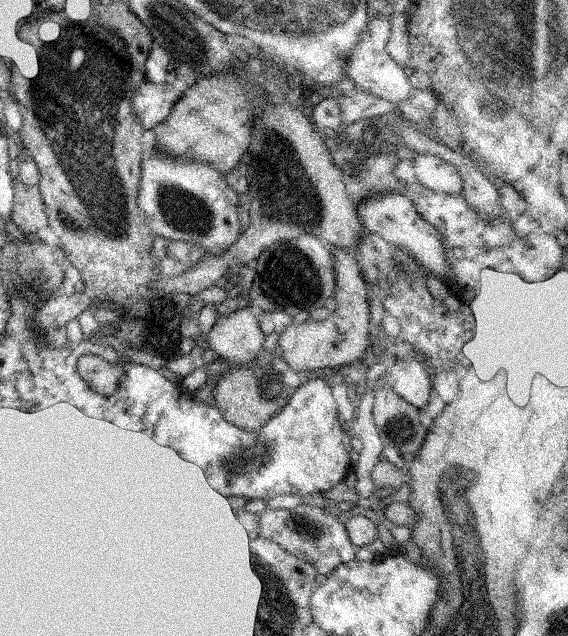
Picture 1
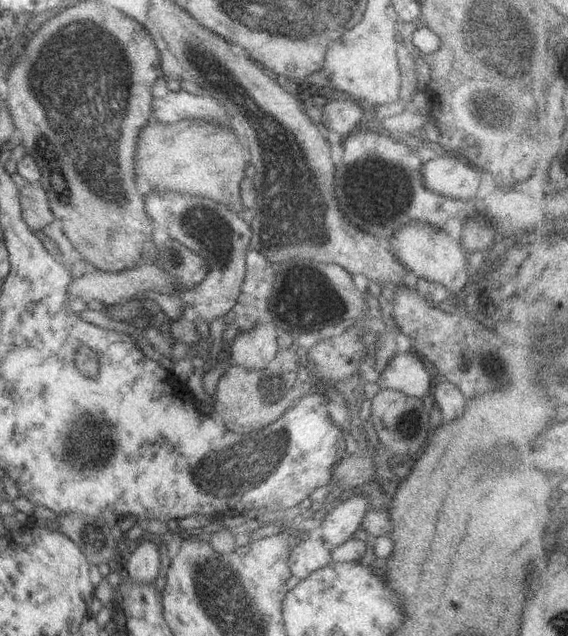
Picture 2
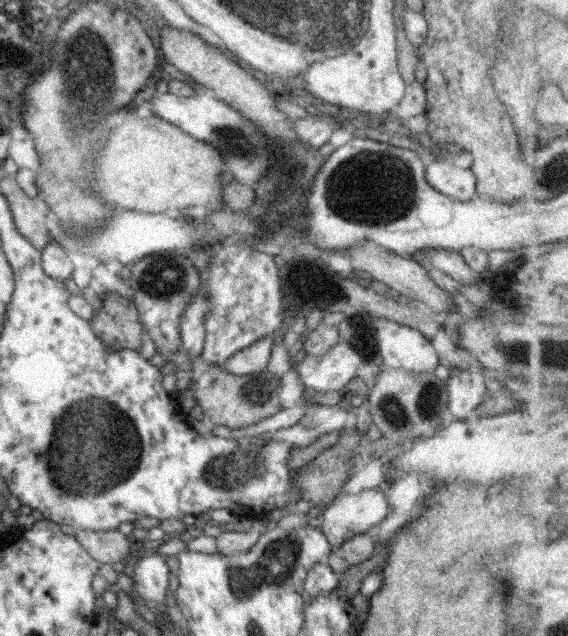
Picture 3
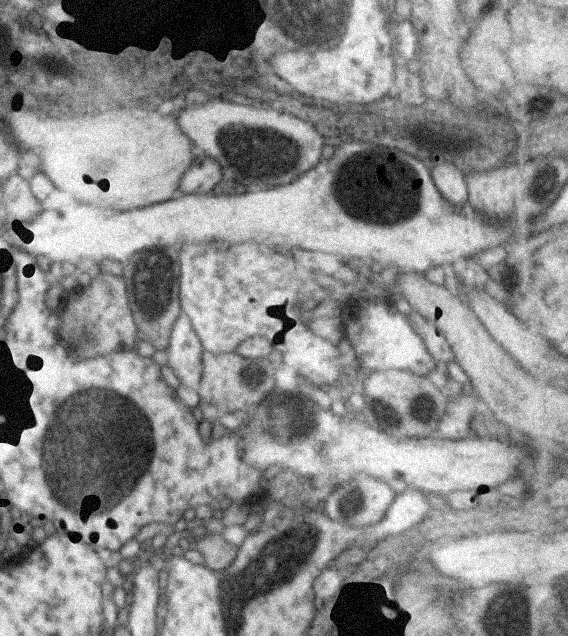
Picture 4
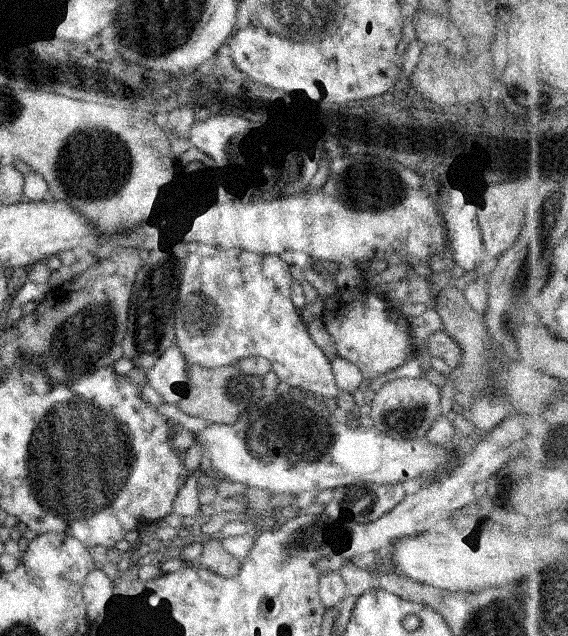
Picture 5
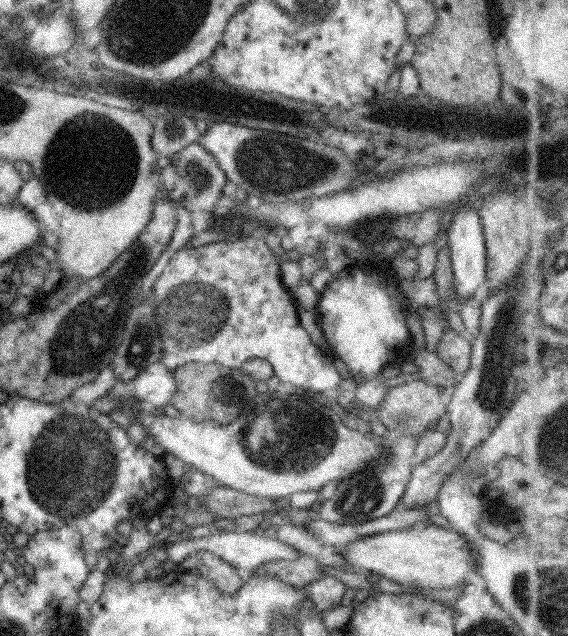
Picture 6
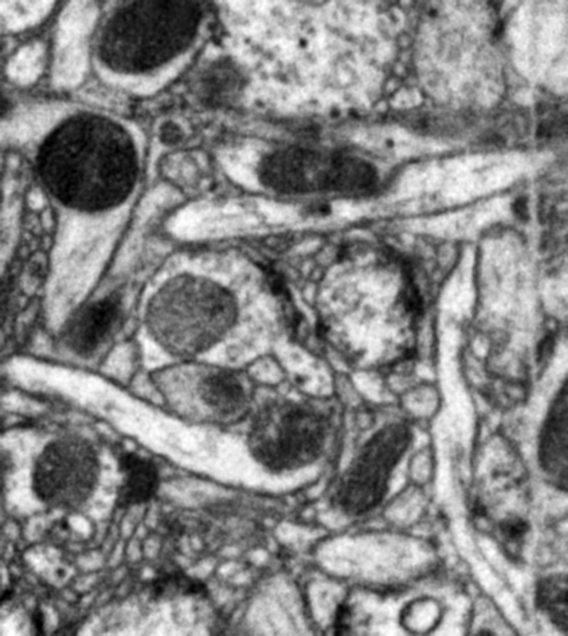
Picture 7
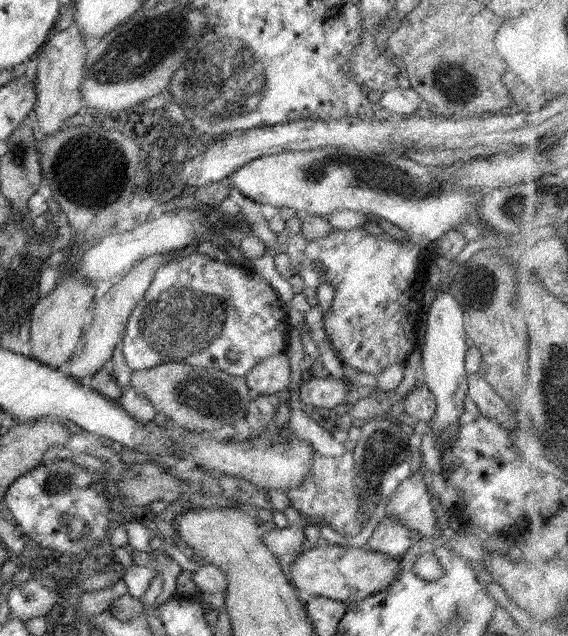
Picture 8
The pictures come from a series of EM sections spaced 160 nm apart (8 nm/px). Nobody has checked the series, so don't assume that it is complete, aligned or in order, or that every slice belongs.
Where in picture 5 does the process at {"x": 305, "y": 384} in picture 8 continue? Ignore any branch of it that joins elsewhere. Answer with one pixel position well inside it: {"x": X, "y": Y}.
{"x": 231, "y": 305}

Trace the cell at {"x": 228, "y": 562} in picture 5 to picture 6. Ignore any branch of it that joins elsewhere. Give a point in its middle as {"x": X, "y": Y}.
{"x": 225, "y": 578}

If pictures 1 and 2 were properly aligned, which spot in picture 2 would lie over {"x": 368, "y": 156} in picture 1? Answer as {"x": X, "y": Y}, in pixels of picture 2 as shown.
{"x": 370, "y": 158}

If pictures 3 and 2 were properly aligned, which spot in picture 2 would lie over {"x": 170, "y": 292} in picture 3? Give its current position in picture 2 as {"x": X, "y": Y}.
{"x": 178, "y": 283}

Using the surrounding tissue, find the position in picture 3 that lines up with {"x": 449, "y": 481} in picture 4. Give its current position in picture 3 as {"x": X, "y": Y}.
{"x": 450, "y": 477}

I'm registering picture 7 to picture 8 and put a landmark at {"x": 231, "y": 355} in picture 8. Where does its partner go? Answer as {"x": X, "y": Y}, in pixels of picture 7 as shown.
{"x": 237, "y": 356}

